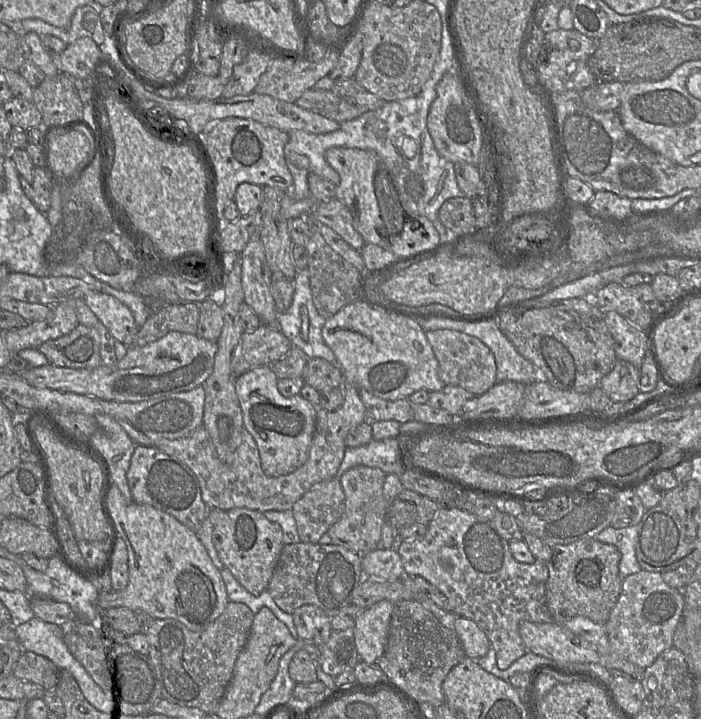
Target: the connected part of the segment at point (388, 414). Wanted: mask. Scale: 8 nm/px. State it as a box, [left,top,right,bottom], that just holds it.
[358,389,414,423]

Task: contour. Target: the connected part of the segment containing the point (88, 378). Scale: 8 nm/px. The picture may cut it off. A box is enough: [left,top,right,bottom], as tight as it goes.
[20,332,217,402]

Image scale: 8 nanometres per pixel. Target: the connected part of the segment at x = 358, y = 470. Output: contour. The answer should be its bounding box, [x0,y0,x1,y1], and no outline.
[328,465,387,555]

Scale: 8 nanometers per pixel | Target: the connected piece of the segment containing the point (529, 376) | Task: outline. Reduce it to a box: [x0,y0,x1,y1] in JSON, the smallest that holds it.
[417,318,547,385]

